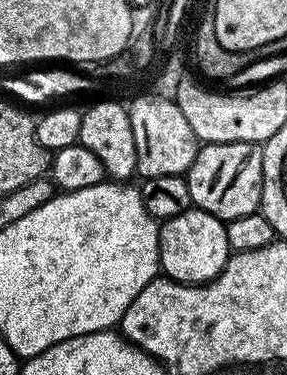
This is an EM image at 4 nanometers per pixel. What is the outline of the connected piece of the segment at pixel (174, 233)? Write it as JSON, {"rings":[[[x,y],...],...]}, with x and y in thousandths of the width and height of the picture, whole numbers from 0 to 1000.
{"rings":[[[662,557],[582,584],[557,605],[557,717],[613,752],[735,752],[794,699],[787,600],[711,560]]]}

